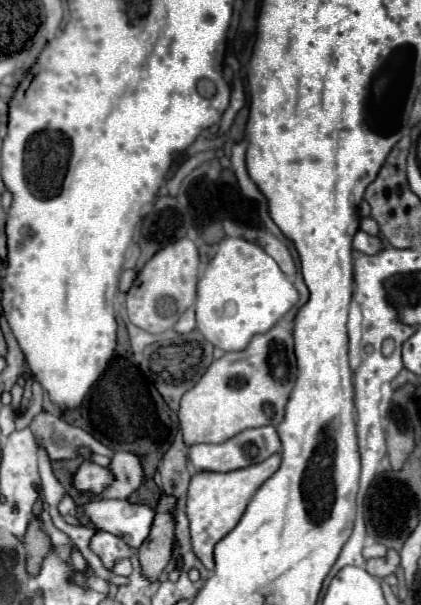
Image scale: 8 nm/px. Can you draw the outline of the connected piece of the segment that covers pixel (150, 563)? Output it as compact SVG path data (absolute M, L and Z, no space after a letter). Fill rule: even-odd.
M163 495L159 501L159 513L149 533L149 539L139 547L139 563L141 573L147 581L157 581L163 569L169 565L173 555L173 535L175 535L175 521L169 511L173 497Z

